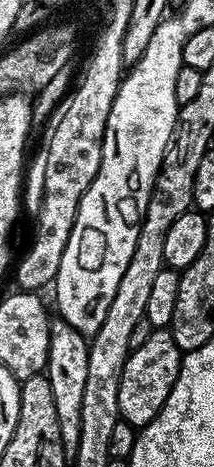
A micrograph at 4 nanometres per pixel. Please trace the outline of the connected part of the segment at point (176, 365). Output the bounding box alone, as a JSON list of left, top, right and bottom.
[120,329,184,429]

